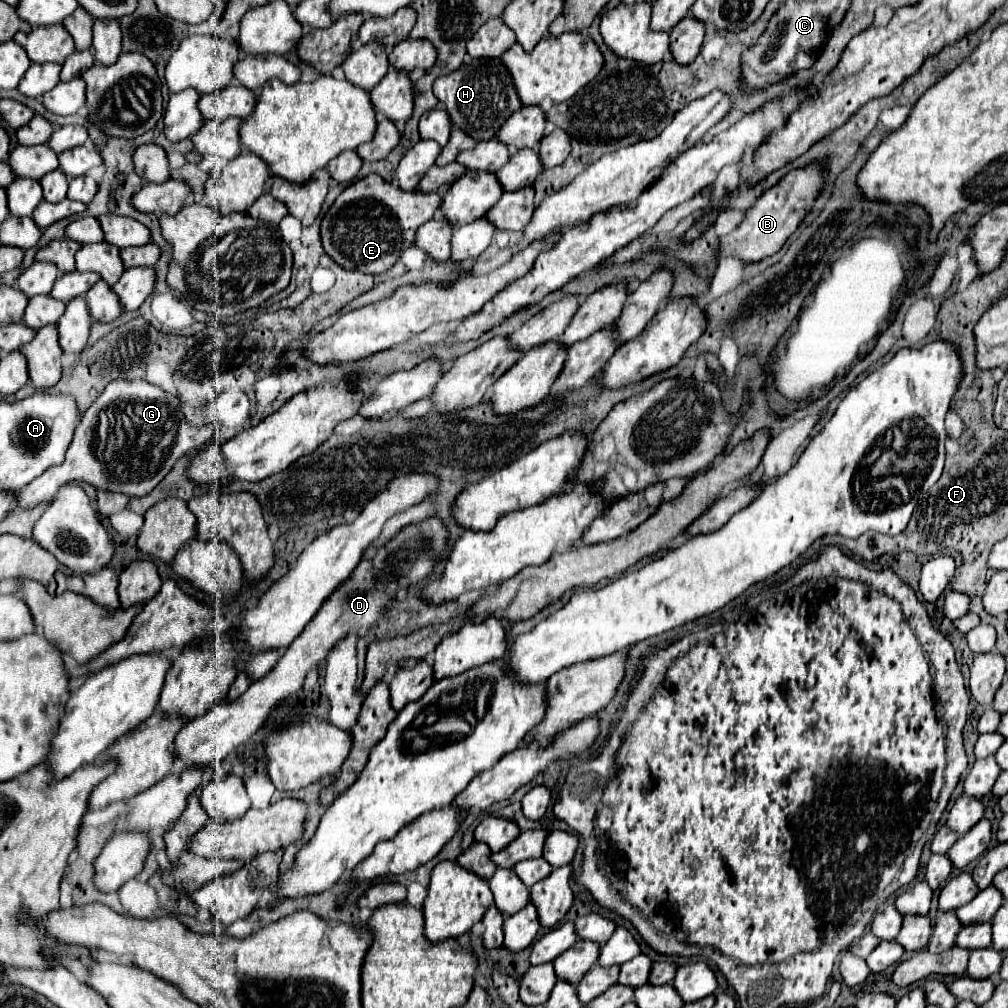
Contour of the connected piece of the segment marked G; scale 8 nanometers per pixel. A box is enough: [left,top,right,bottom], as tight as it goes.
[18,380,208,508]

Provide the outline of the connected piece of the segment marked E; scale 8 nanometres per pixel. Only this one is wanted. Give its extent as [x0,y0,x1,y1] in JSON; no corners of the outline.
[320,174,440,274]

